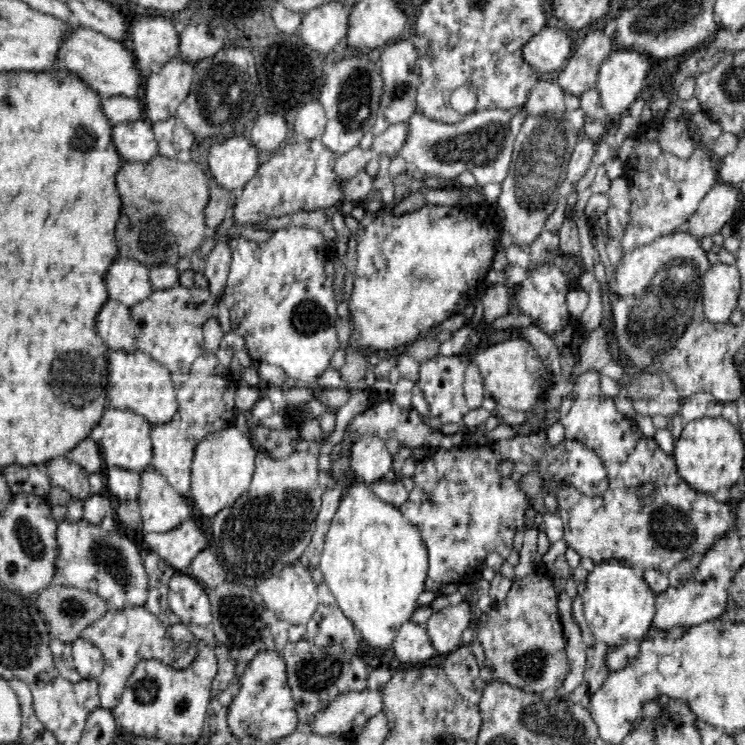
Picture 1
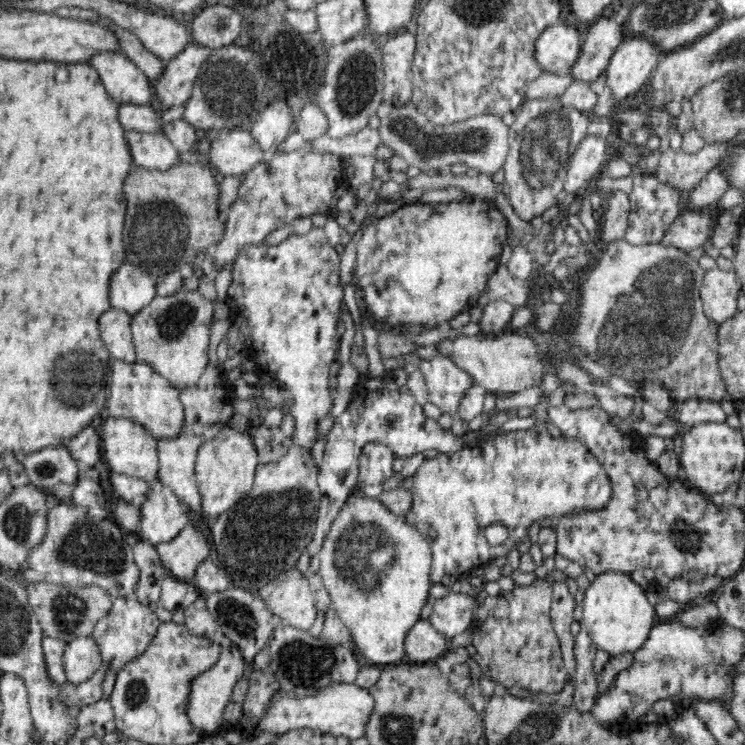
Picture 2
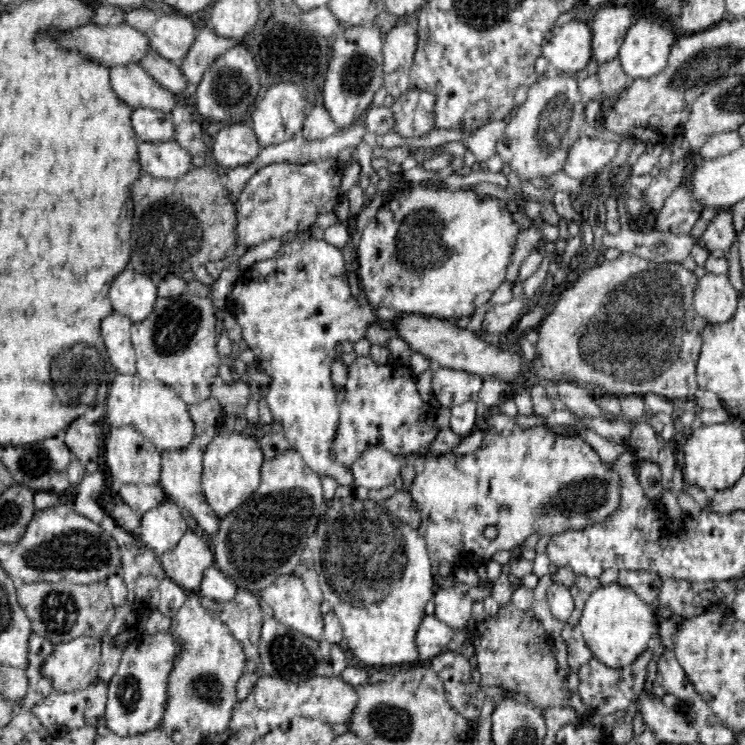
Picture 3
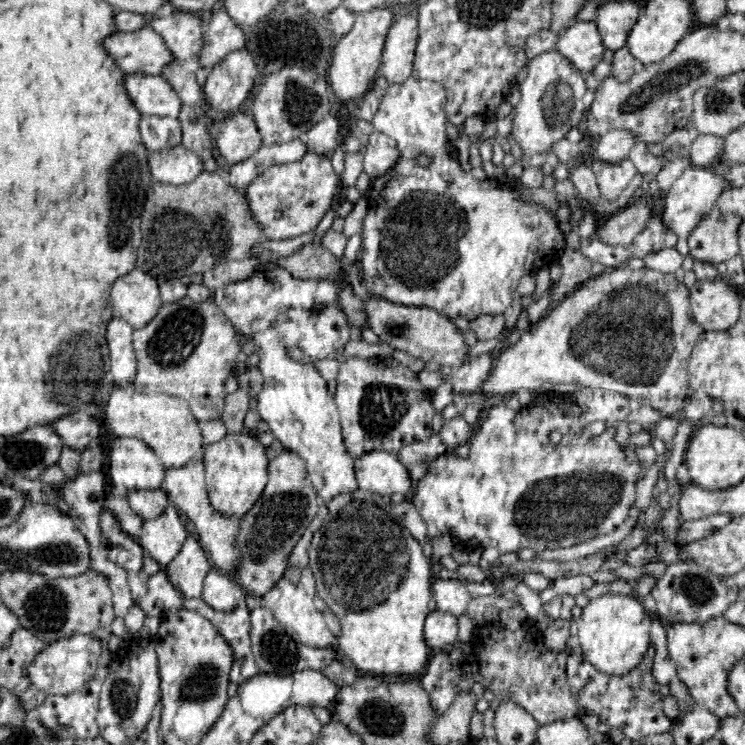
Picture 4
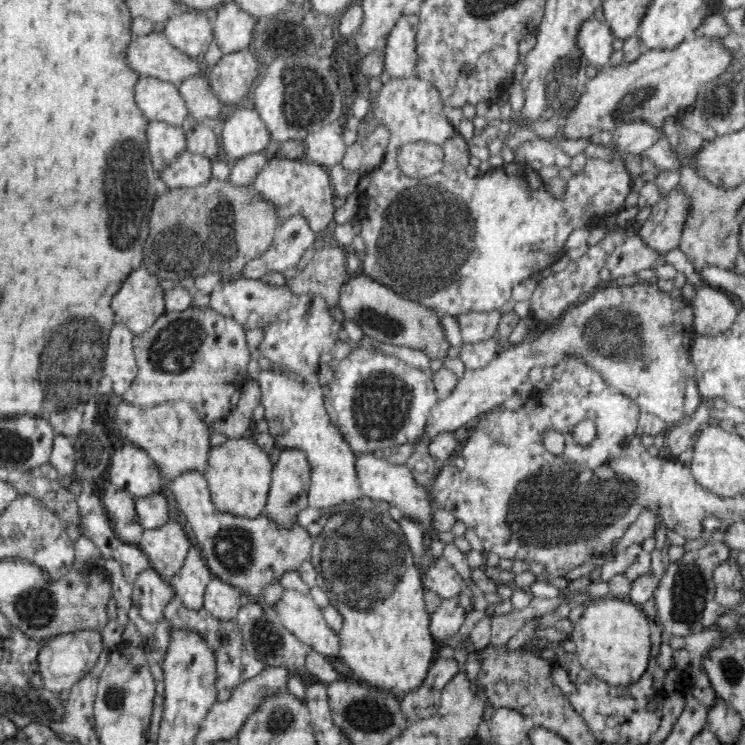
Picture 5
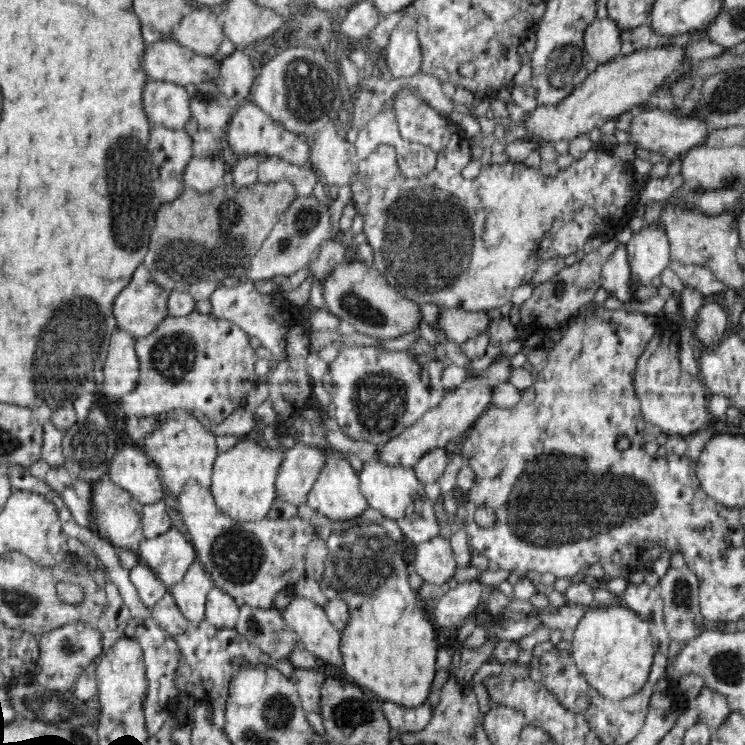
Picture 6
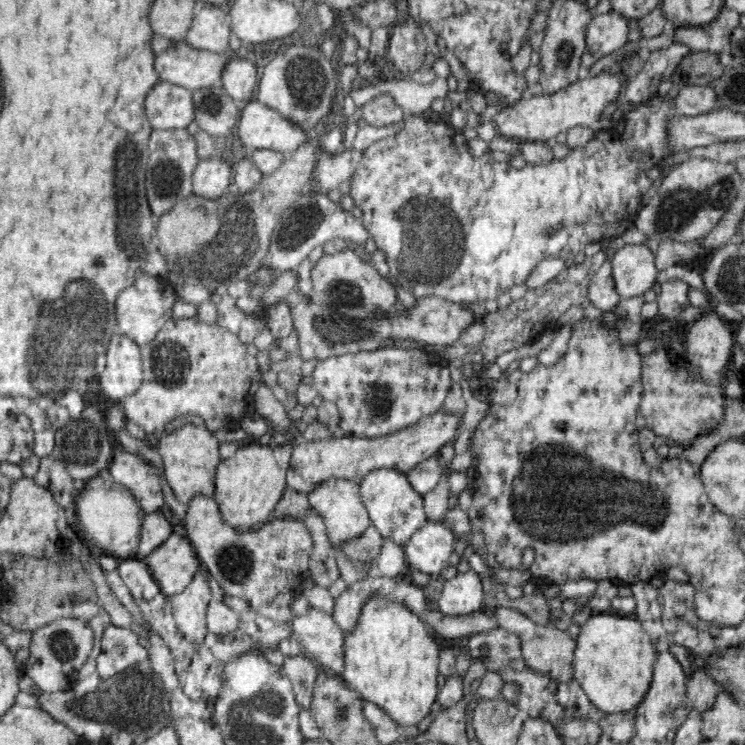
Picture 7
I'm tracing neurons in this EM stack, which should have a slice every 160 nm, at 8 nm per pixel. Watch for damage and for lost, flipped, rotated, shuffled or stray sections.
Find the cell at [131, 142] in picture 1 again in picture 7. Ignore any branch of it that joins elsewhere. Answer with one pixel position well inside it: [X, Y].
[212, 178]

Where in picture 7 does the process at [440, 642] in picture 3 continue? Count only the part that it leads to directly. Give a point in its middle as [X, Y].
[462, 595]

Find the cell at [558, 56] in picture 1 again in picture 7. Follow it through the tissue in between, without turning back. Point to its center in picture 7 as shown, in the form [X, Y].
[607, 33]

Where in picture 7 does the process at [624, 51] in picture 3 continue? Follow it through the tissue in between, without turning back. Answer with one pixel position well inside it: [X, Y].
[692, 0]

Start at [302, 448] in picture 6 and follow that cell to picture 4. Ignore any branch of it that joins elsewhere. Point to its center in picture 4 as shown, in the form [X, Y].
[268, 533]

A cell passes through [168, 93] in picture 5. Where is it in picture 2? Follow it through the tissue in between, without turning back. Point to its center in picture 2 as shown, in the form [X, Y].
[125, 82]

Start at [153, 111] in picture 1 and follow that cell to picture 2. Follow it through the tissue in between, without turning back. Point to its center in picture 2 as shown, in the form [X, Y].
[180, 76]

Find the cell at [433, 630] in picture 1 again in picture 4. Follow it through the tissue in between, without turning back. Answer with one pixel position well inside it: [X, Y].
[451, 596]

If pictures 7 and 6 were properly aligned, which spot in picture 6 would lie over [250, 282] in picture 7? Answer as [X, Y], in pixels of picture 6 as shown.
[250, 282]

